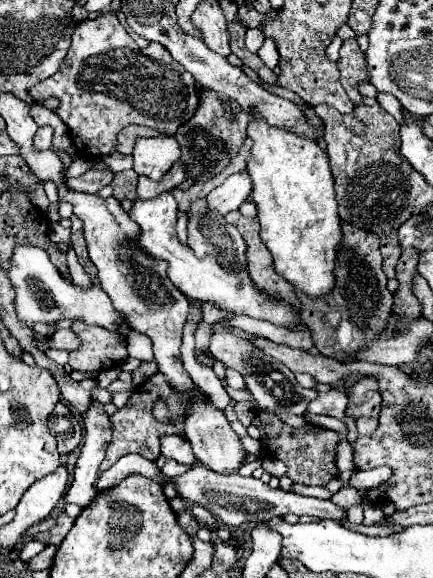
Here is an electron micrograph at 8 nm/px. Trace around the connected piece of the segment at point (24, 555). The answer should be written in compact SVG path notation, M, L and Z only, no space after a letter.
M28 541L28 543L20 549L20 555L18 555L18 557L20 557L22 561L30 561L30 559L32 559L32 557L36 557L36 555L38 555L44 547L46 547L44 543L38 543L38 541Z

